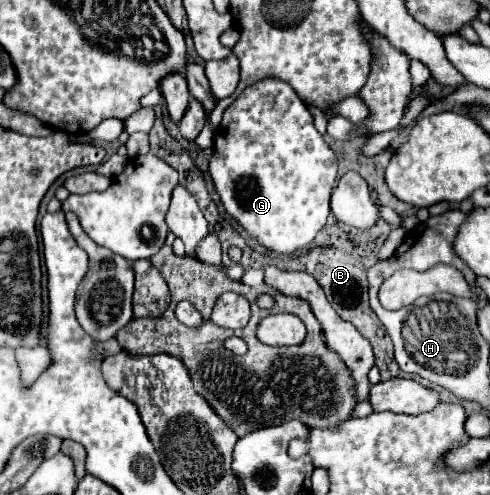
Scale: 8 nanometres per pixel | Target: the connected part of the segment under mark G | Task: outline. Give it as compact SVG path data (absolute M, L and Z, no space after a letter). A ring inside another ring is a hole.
M268 77L246 87L224 111L218 137L214 135L214 155L210 175L220 193L224 209L264 247L292 255L310 245L330 215L330 193L334 189L338 161L324 137L316 131L312 113L296 91L282 79Z

